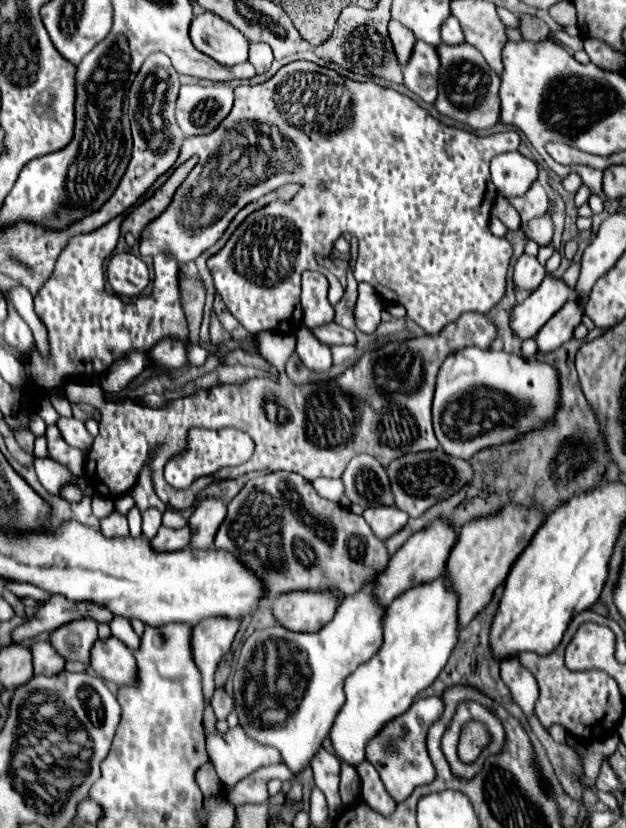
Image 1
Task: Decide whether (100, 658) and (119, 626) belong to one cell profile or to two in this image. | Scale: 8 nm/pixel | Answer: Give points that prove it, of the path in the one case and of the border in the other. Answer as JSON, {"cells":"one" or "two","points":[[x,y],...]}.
{"cells":"two","points":[[112,635],[116,636],[117,638],[120,638],[121,642],[124,642],[130,649],[133,649],[134,651]]}

